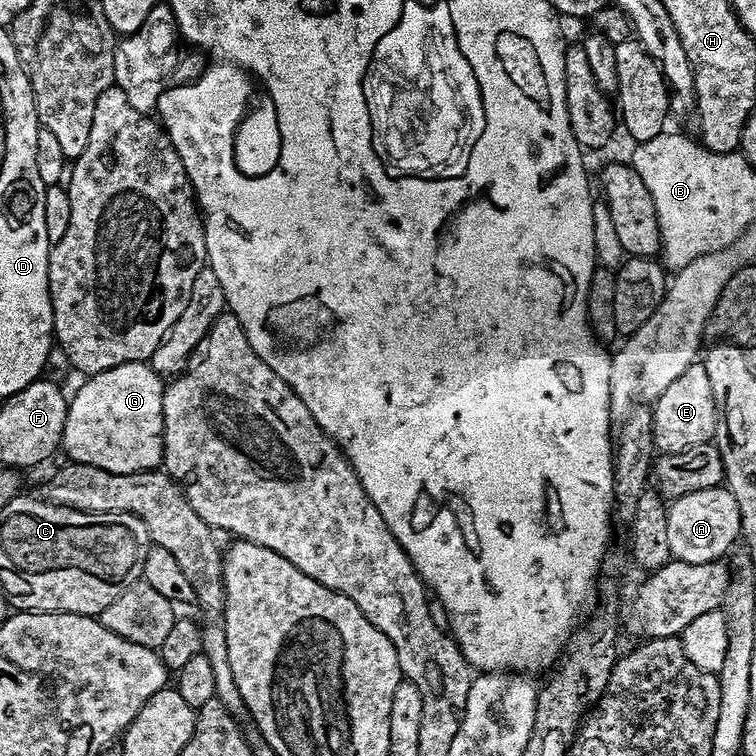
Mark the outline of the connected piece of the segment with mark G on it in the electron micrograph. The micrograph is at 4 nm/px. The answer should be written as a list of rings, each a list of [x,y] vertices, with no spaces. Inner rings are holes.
[[[139,360],[138,362],[126,362],[122,366],[114,366],[110,370],[102,370],[98,374],[88,376],[85,381],[85,384],[82,385],[76,393],[71,393],[70,399],[68,401],[68,413],[66,414],[66,426],[64,427],[64,439],[62,441],[62,452],[65,452],[65,454],[68,455],[67,459],[73,464],[89,464],[90,466],[98,466],[102,470],[110,470],[114,474],[134,474],[135,472],[145,472],[151,468],[159,469],[164,458],[164,415],[162,414],[162,402],[164,401],[164,389],[166,384],[162,377],[160,377],[160,375],[158,375],[158,373],[152,369],[151,363],[142,360]]]

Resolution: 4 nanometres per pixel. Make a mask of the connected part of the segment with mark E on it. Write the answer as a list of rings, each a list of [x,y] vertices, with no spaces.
[[[703,363],[691,364],[651,405],[652,429],[654,430],[654,446],[656,452],[681,452],[690,450],[690,446],[702,446],[709,443],[716,434],[718,409],[716,399],[710,390],[710,378],[706,374]]]

